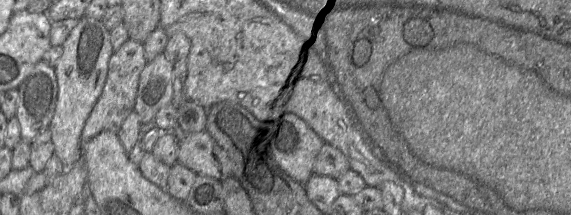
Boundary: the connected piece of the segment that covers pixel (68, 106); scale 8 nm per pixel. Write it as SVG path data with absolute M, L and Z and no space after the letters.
M79 19L62 45L63 53L55 65L58 94L55 112L50 122L54 153L65 169L72 168L82 158L81 134L95 103L103 90L113 47L108 31L101 20Z

